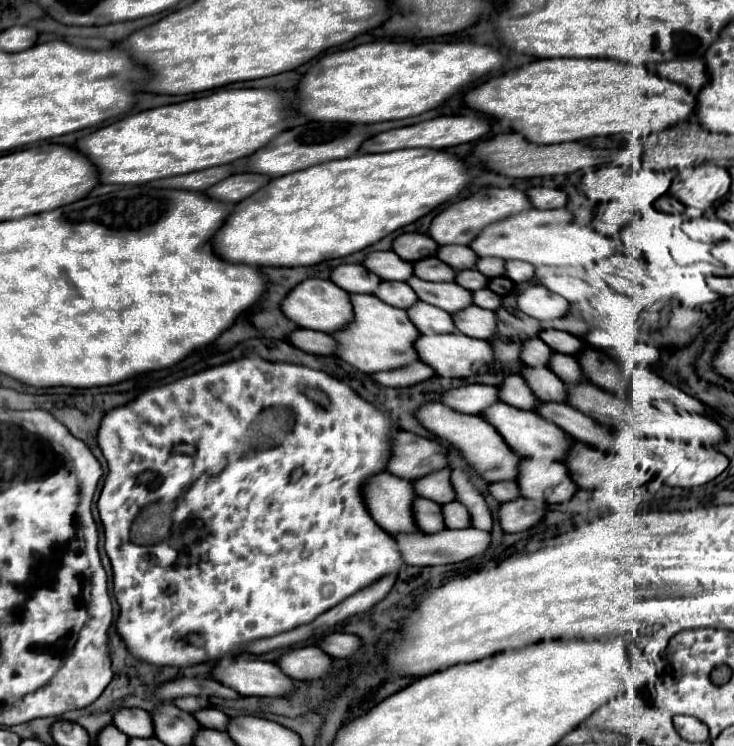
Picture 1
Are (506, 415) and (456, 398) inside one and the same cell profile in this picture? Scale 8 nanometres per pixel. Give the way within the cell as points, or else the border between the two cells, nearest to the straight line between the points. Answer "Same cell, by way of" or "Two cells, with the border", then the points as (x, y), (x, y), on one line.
Two cells, with the border (482, 414), (485, 409), (489, 409), (491, 405), (500, 402)

